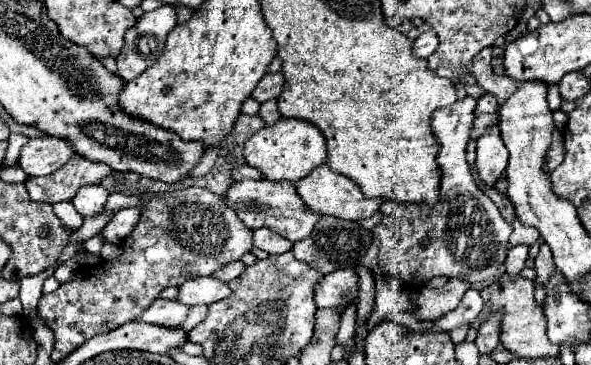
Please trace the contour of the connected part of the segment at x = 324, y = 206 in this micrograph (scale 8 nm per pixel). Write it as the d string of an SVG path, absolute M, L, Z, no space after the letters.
M325 163L315 167L307 177L299 179L295 183L299 197L305 201L305 205L319 213L319 215L335 215L339 219L349 219L349 221L359 221L359 219L367 219L371 217L375 211L379 211L383 199L375 197L375 199L367 199L363 197L359 185L355 181L351 181L349 177L343 177L339 173L333 173Z

